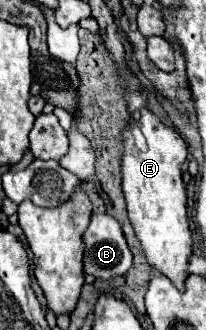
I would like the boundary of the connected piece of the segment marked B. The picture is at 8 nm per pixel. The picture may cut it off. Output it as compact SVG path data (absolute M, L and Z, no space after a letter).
M94 214L84 232L84 272L96 280L126 276L132 268L132 252L116 218Z

